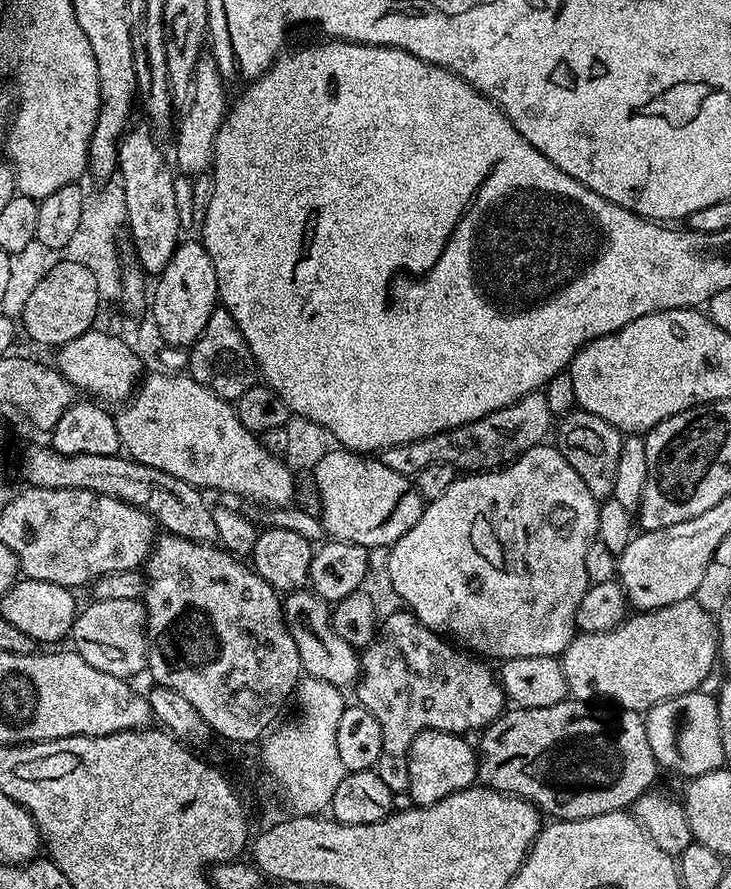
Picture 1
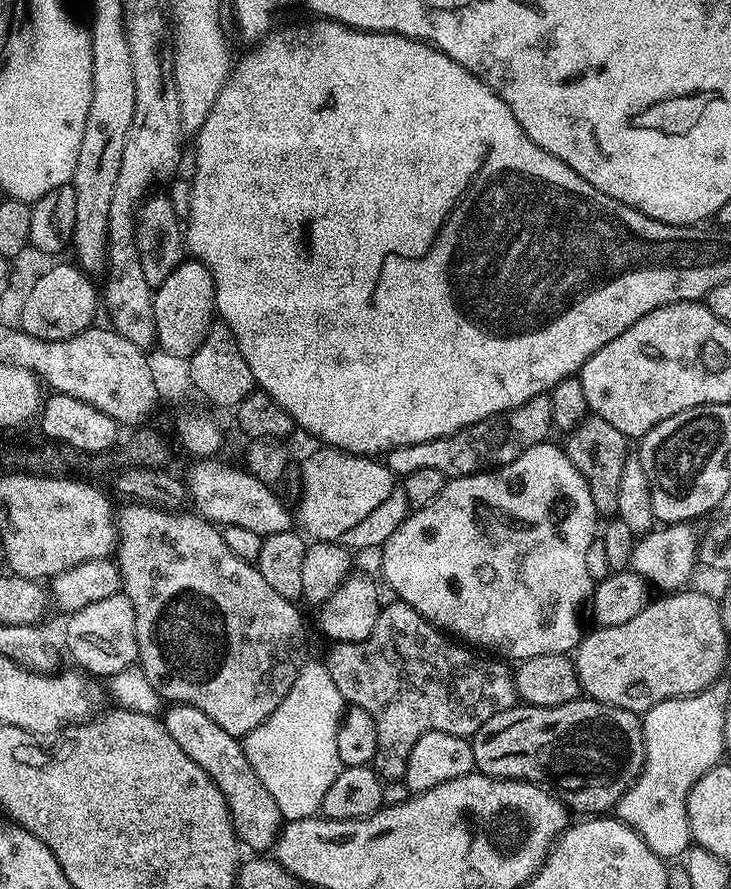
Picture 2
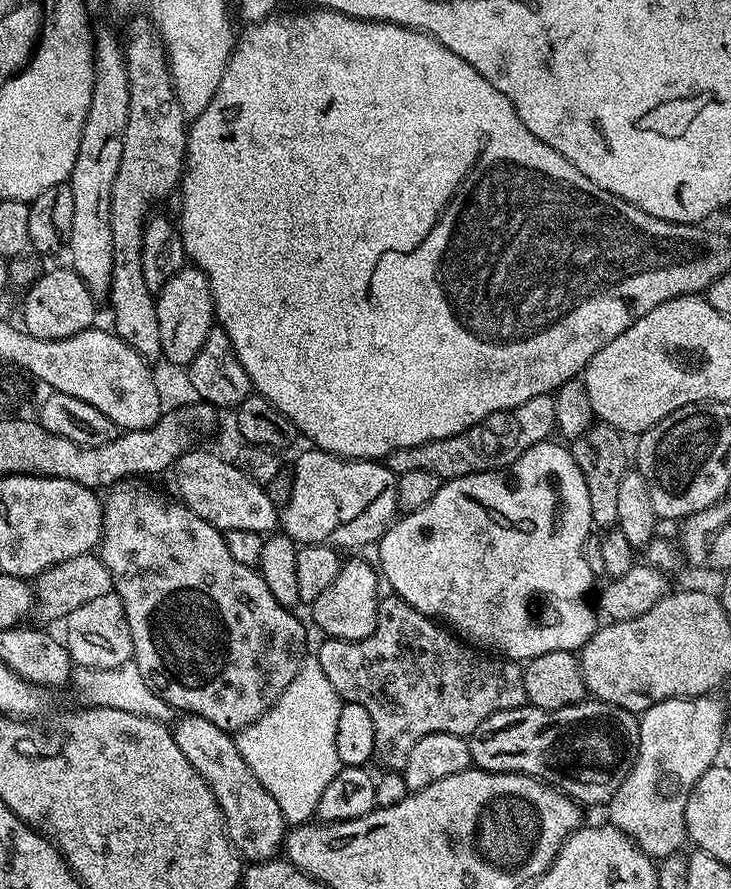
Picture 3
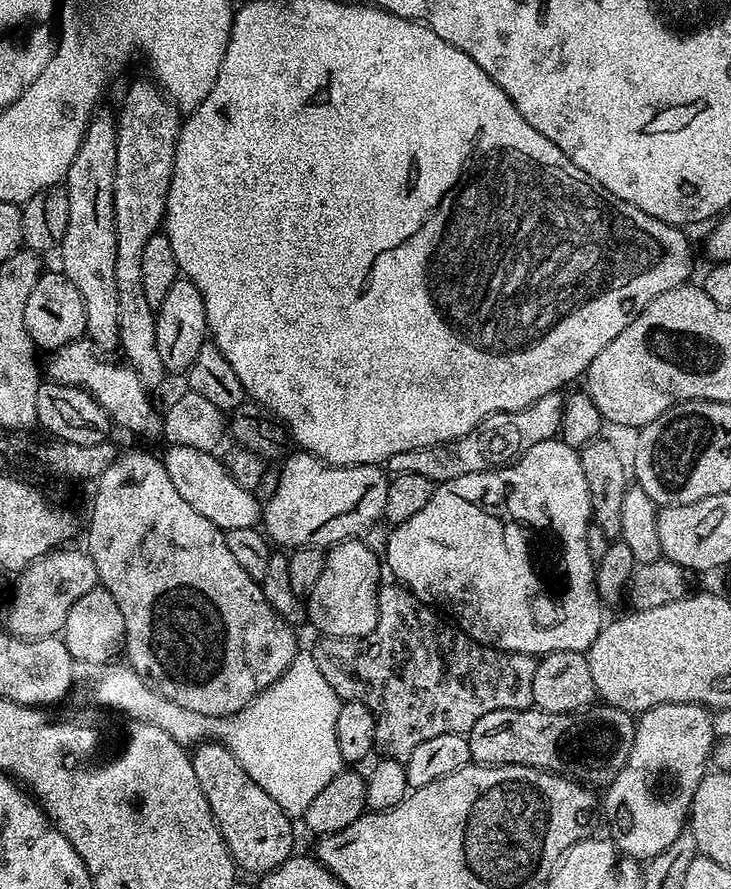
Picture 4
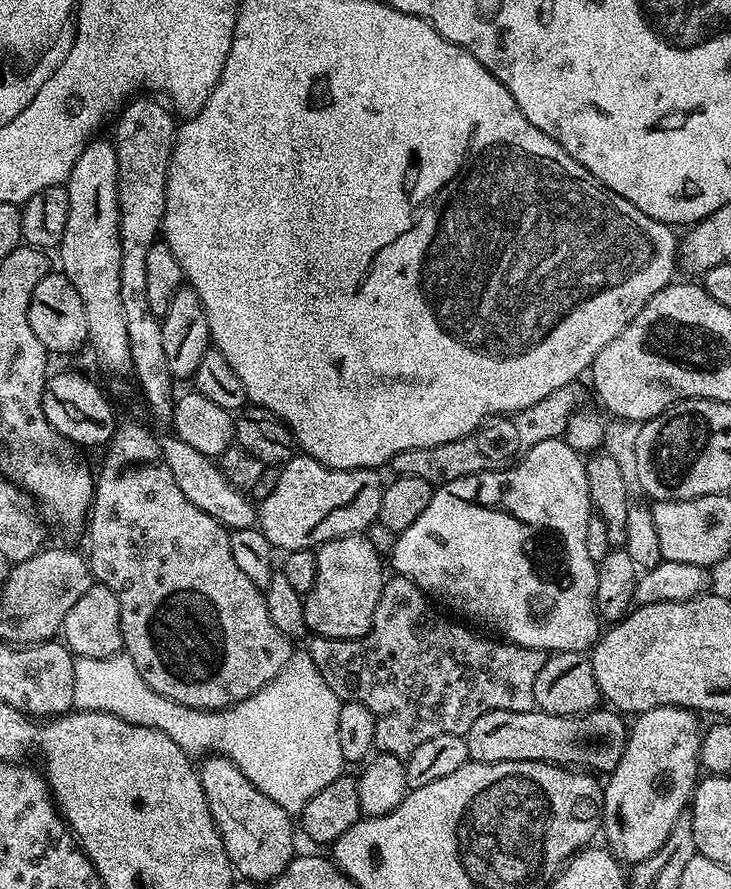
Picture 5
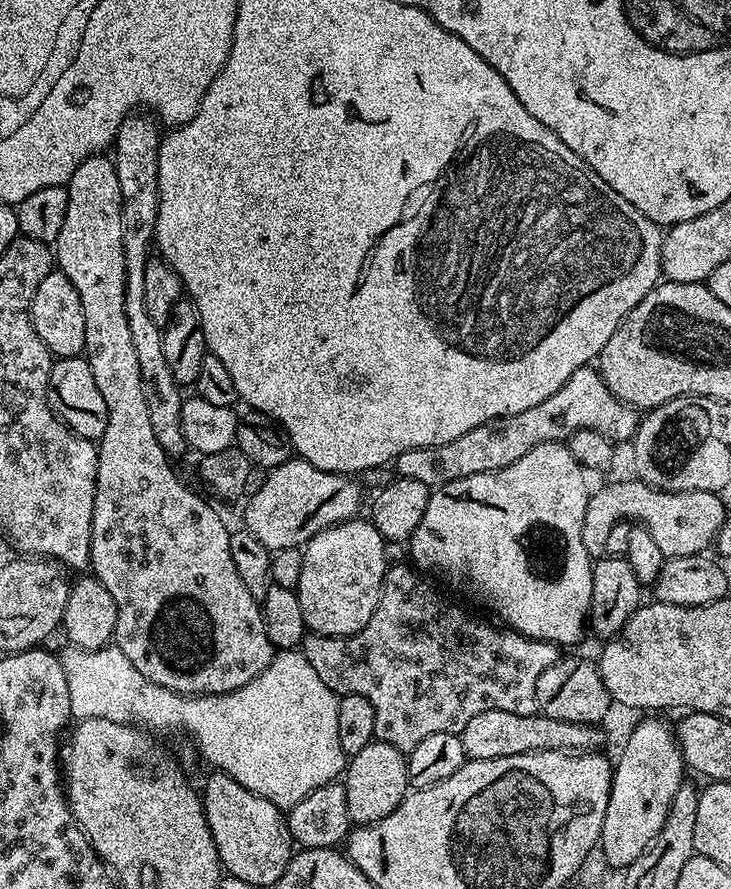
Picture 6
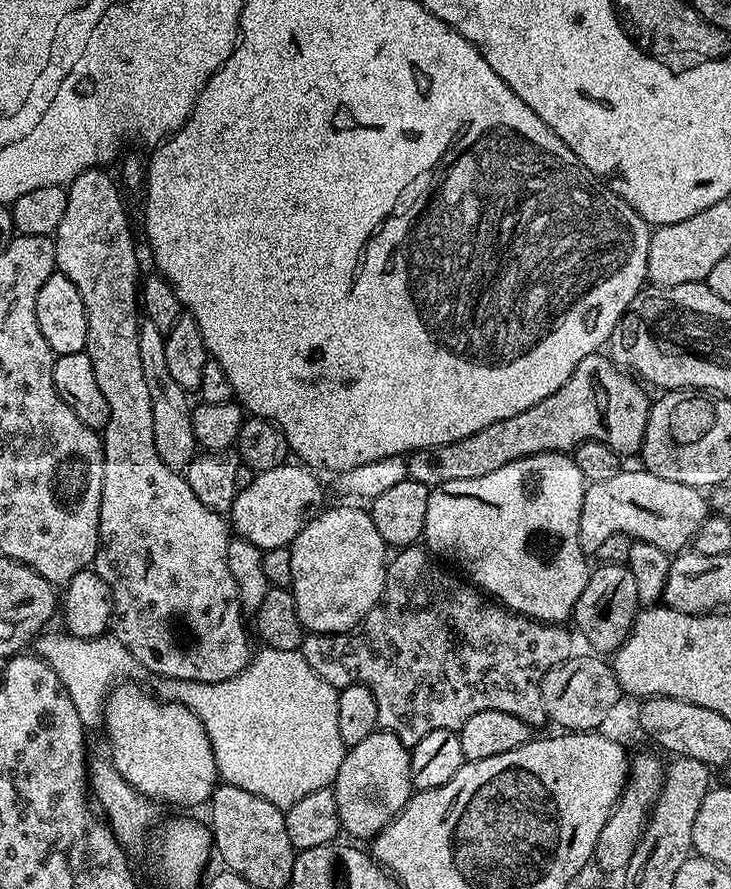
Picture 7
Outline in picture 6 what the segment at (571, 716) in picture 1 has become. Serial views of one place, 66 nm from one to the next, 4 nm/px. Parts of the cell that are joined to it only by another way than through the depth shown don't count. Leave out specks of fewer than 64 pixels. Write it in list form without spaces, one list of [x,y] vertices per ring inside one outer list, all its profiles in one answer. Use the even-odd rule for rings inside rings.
[[[491,708],[482,714],[474,714],[459,733],[464,755],[469,760],[493,760],[510,758],[514,754],[558,750],[559,752],[595,752],[603,749],[603,727],[594,724],[571,724],[543,714],[523,716],[506,710]]]

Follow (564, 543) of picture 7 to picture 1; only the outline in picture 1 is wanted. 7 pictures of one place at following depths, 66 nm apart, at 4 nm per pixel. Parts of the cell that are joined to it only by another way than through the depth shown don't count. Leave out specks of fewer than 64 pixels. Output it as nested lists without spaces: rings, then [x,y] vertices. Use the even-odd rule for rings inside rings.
[[[545,442],[536,448],[526,450],[505,467],[491,472],[461,475],[454,482],[454,486],[450,486],[446,494],[442,494],[442,498],[427,501],[422,518],[418,518],[418,522],[414,522],[414,526],[410,526],[410,530],[406,530],[406,534],[402,534],[402,538],[398,538],[398,542],[394,542],[387,549],[388,580],[392,583],[393,590],[409,604],[405,605],[411,609],[416,619],[421,620],[433,632],[439,632],[445,637],[457,636],[461,640],[459,643],[465,649],[481,657],[493,656],[496,662],[531,656],[559,657],[567,650],[569,642],[577,631],[578,602],[582,602],[582,594],[586,594],[589,585],[586,578],[586,550],[590,550],[592,543],[598,539],[599,513],[600,504],[590,494],[590,490],[586,490],[586,482],[582,482],[582,478],[574,474],[574,466],[566,462],[559,448]]]

